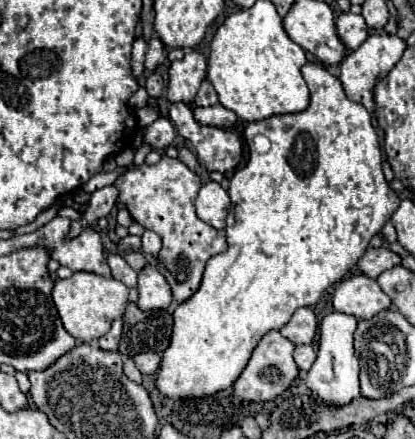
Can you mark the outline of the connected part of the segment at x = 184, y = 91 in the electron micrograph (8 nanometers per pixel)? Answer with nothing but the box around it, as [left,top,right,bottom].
[166,50,206,104]

